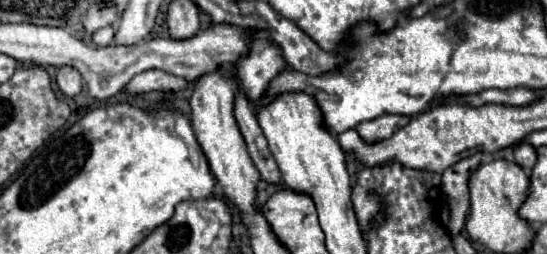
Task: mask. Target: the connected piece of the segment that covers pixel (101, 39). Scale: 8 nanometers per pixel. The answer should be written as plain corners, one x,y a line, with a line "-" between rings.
106,26
106,28
100,28
94,36
92,36
92,42
96,46
110,46
112,44
112,38
114,38
114,26

